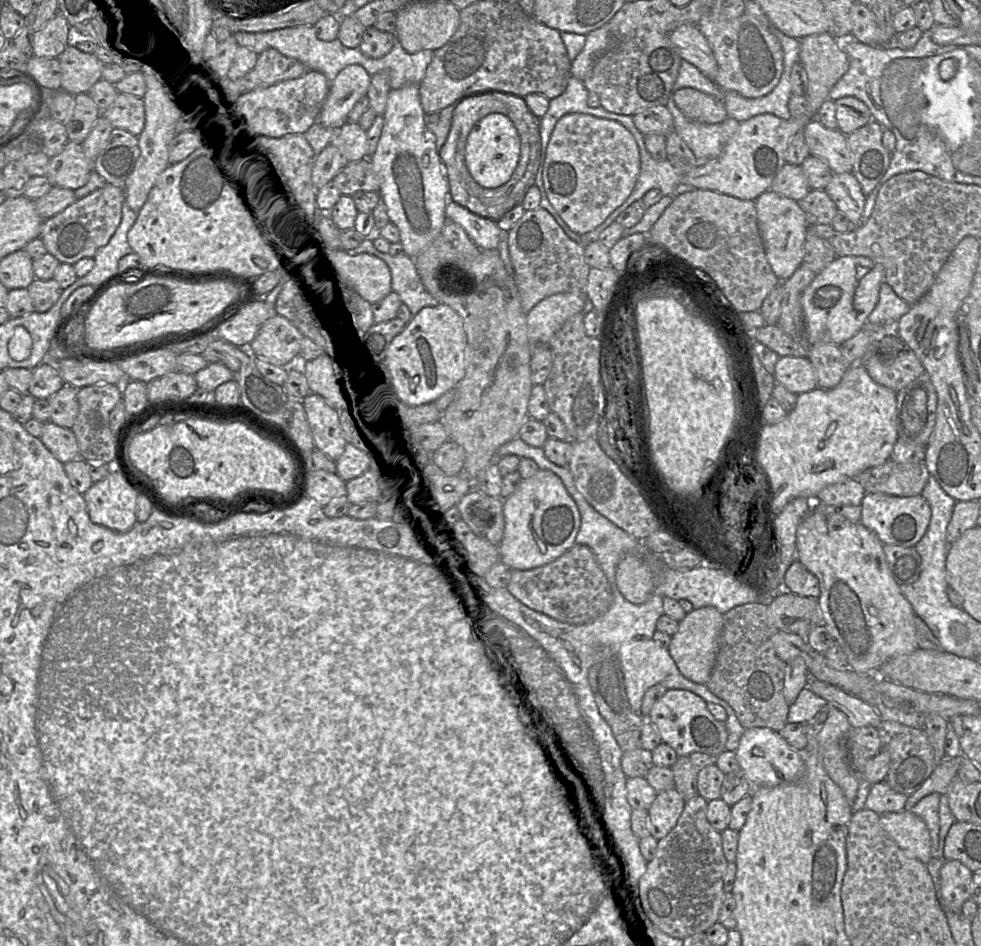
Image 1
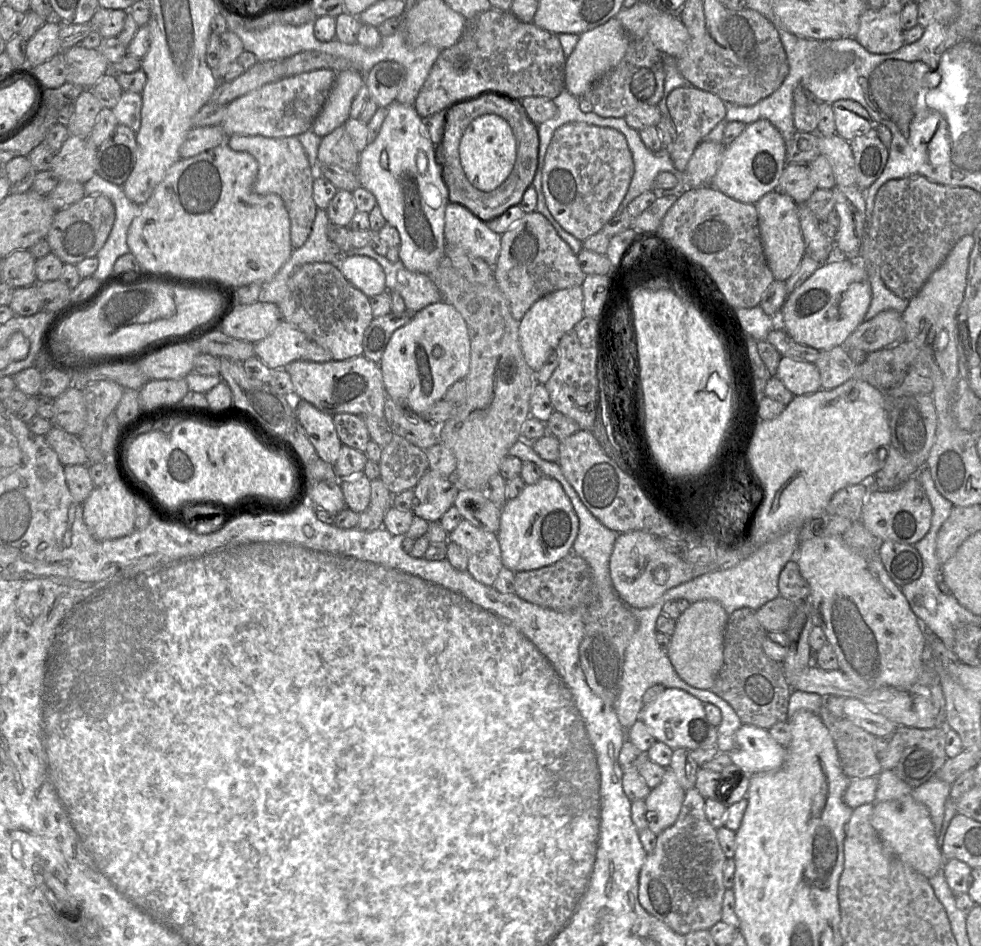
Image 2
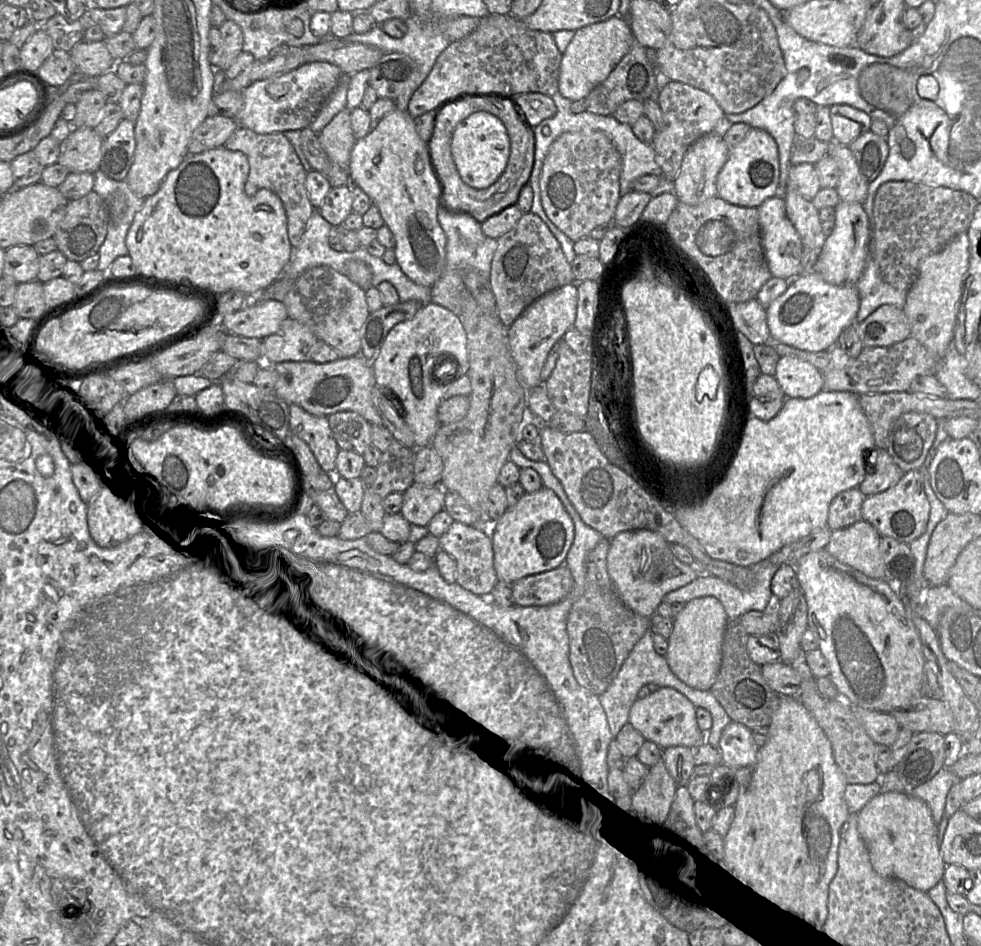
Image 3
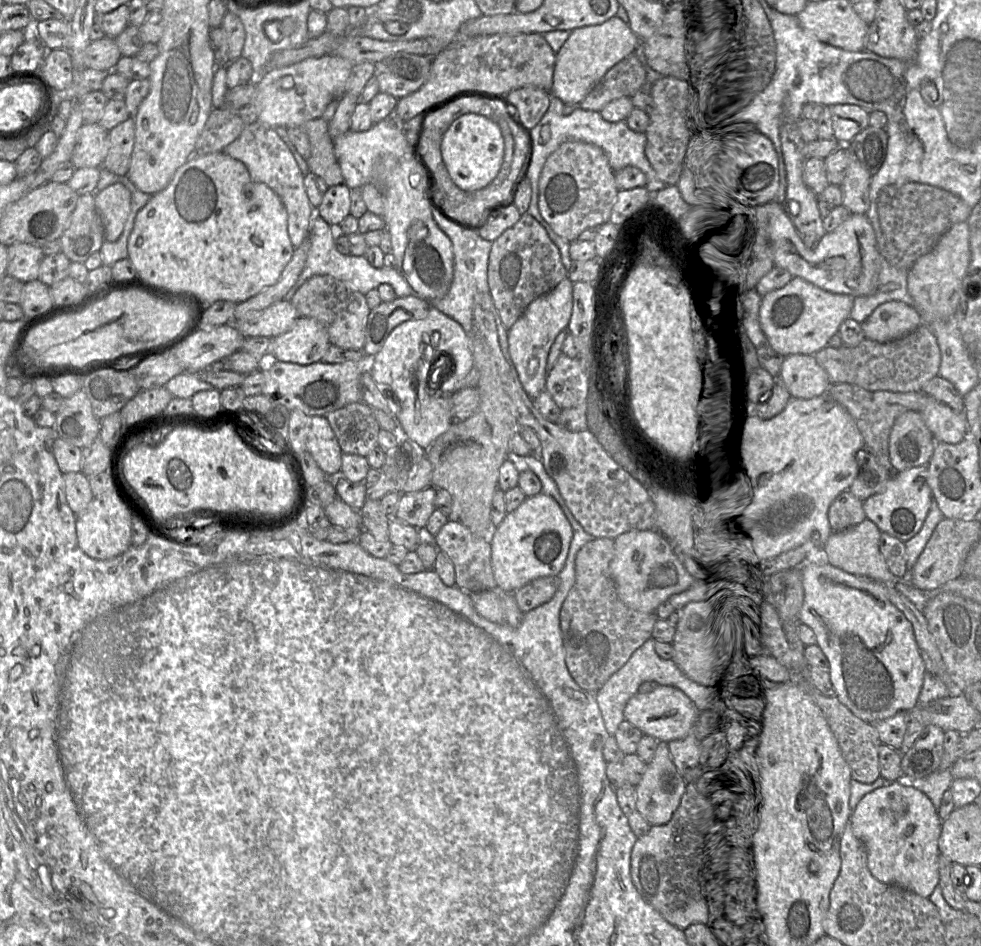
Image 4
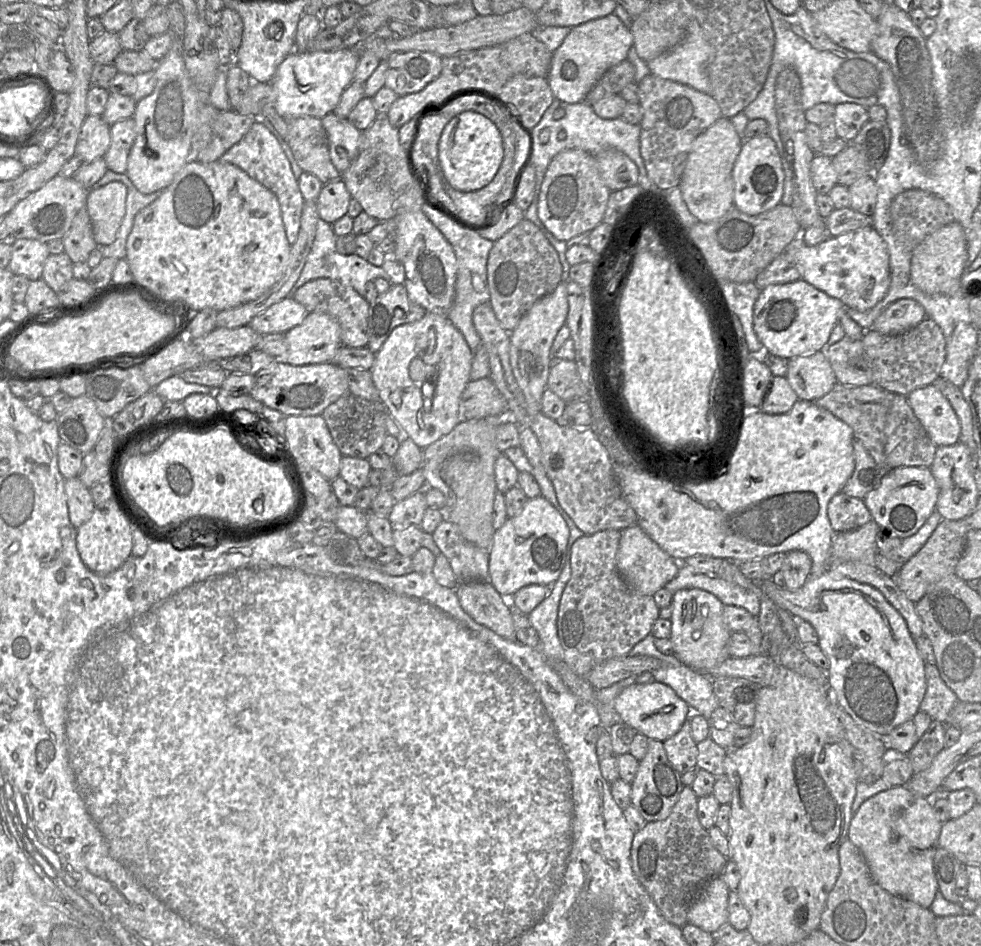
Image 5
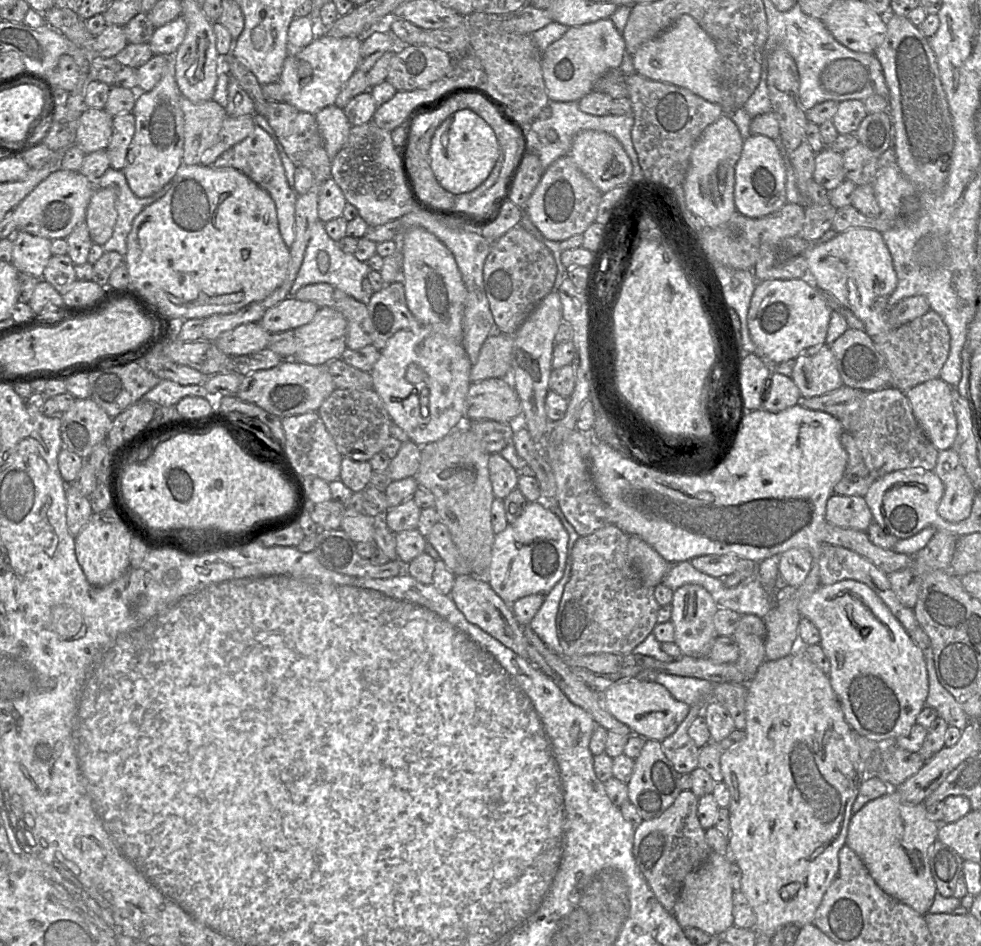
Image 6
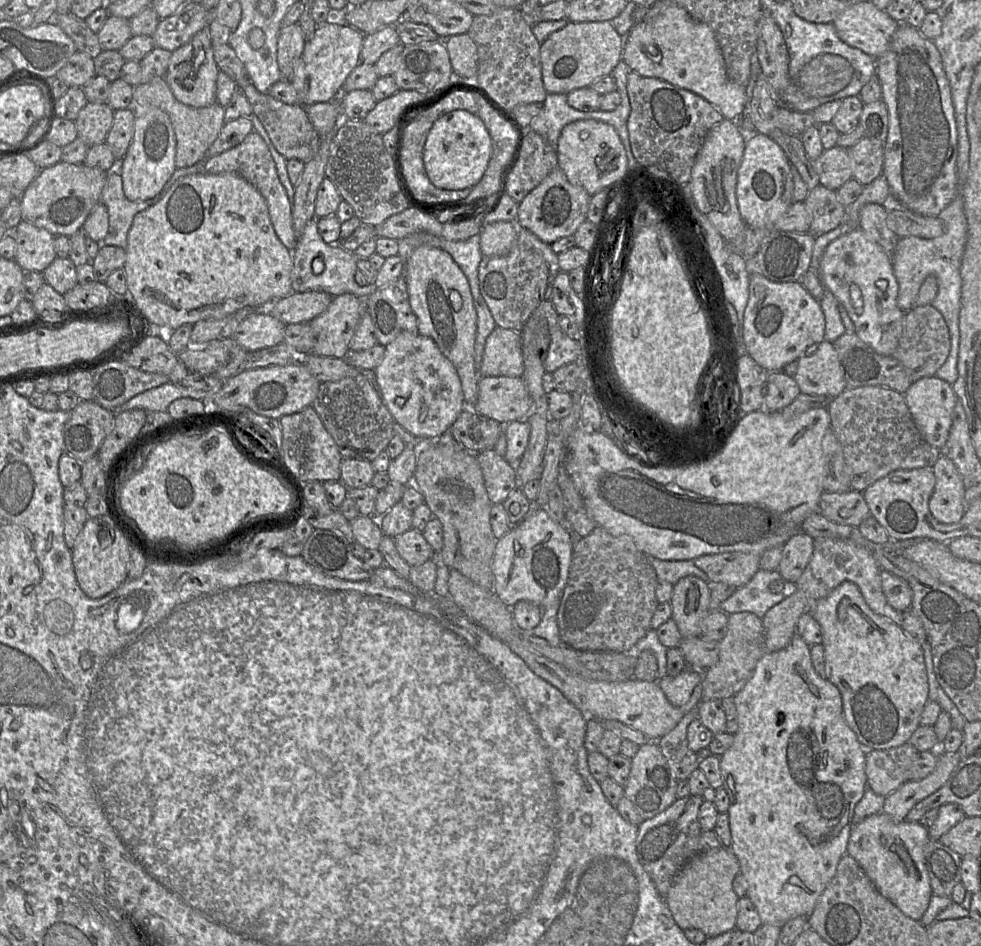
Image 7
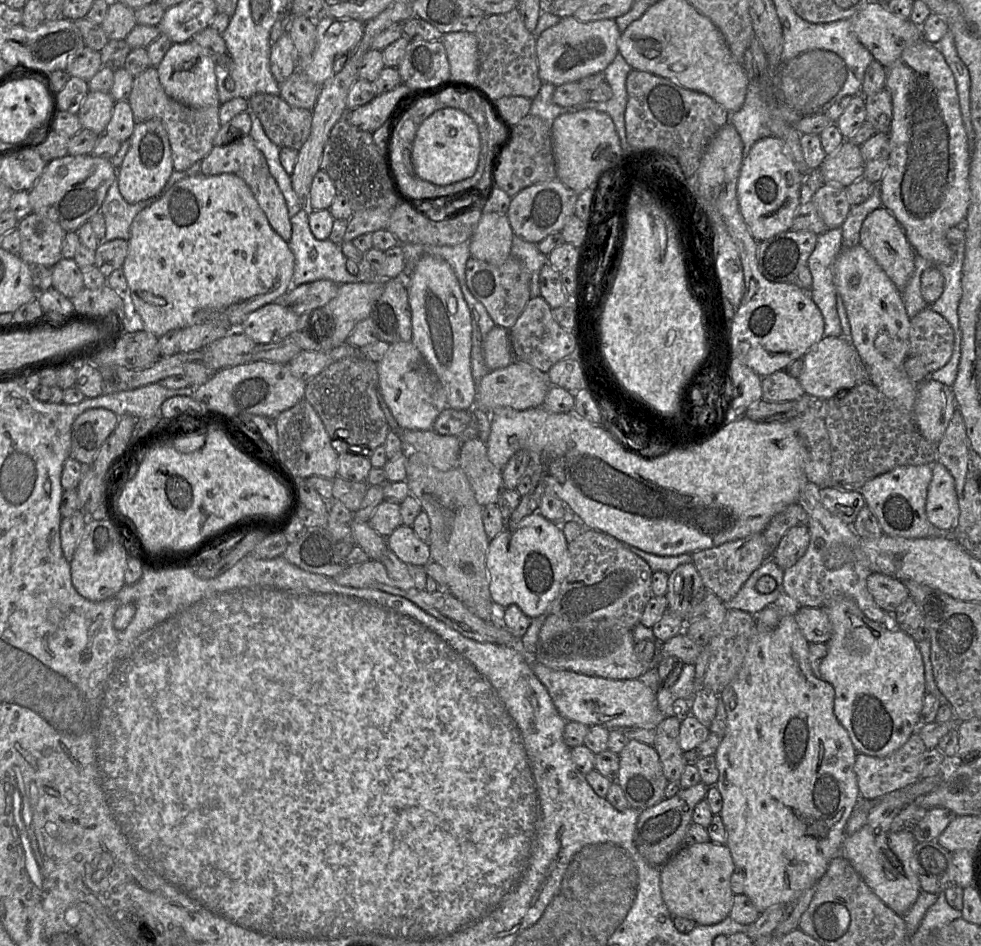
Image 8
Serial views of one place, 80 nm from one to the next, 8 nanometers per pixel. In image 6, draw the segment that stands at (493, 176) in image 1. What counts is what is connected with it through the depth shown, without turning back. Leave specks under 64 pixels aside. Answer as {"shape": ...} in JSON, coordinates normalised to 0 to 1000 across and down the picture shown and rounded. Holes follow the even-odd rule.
{"shape":[[[471,115],[453,127],[443,137],[437,156],[437,172],[448,195],[462,205],[476,204],[499,185],[510,164],[504,137],[479,115]]]}

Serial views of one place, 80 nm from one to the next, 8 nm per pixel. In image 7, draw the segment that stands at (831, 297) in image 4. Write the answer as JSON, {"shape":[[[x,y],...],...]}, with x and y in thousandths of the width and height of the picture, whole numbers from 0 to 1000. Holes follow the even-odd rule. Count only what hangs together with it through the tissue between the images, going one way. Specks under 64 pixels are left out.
{"shape":[[[774,289],[765,290],[757,358],[762,374],[783,391],[784,396],[813,381],[828,364],[840,360],[841,346],[836,319],[814,297],[788,298]]]}

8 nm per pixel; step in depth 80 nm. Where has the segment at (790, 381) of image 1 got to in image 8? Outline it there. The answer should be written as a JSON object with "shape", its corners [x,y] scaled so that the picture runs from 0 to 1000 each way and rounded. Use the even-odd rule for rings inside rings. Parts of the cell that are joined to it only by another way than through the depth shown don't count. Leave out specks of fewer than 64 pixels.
{"shape":[[[858,355],[840,356],[820,375],[820,389],[813,400],[821,415],[845,423],[857,413],[870,410],[882,402],[882,386],[869,362]]]}

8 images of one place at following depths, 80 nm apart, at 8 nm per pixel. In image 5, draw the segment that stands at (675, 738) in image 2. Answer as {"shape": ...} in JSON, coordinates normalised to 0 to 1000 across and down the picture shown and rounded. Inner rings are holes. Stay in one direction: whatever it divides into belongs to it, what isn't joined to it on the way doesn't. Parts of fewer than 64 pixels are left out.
{"shape":[[[669,720],[663,723],[645,722],[637,726],[628,737],[626,748],[632,762],[661,781],[675,784],[687,778],[706,754],[701,744],[683,725]]]}

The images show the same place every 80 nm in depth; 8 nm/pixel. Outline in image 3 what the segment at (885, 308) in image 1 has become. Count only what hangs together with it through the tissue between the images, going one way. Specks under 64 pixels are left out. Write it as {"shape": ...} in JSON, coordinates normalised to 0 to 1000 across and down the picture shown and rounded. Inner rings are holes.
{"shape":[[[884,271],[880,289],[873,298],[877,317],[873,340],[877,341],[895,325],[909,321],[920,327],[924,319],[925,308],[917,308],[903,299],[898,291],[896,281],[891,272]]]}

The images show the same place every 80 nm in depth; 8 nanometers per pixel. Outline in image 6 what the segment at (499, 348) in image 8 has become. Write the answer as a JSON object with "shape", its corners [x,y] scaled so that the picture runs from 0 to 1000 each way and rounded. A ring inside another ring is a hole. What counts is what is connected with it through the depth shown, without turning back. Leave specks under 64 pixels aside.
{"shape":[[[508,353],[497,355],[491,365],[486,383],[480,389],[480,405],[488,404],[498,400],[519,399],[523,364],[524,353]]]}

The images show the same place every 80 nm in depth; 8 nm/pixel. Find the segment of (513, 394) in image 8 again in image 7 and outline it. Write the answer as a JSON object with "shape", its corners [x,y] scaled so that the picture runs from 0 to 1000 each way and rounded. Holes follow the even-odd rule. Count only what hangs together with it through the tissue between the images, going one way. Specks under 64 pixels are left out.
{"shape":[[[491,397],[487,402],[486,424],[480,432],[518,448],[535,444],[540,429],[541,421],[532,399]]]}

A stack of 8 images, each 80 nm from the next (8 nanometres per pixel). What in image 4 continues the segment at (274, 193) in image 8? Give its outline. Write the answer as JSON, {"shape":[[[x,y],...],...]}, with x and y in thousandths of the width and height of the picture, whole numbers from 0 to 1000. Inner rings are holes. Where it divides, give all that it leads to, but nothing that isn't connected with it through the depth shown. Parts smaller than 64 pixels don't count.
{"shape":[[[262,128],[251,131],[245,144],[230,154],[227,161],[250,173],[257,192],[269,193],[283,206],[293,223],[293,241],[297,258],[300,262],[305,261],[315,249],[317,234],[322,224],[310,198],[311,186],[280,136]]]}

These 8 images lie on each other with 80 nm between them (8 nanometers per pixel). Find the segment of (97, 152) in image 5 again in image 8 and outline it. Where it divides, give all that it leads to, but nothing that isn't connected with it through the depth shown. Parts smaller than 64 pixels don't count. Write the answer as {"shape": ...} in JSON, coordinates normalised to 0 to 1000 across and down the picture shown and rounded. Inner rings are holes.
{"shape":[[[91,96],[78,119],[85,136],[103,144],[113,127],[118,107],[112,97]]]}

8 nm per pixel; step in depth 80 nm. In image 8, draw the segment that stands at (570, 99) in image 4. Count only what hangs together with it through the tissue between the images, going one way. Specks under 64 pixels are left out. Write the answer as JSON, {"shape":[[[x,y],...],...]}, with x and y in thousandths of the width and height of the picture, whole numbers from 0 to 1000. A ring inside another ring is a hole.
{"shape":[[[584,16],[572,19],[570,24],[555,32],[546,40],[551,86],[570,91],[589,87],[597,80],[615,76],[631,56],[632,37],[627,20],[592,23]]]}

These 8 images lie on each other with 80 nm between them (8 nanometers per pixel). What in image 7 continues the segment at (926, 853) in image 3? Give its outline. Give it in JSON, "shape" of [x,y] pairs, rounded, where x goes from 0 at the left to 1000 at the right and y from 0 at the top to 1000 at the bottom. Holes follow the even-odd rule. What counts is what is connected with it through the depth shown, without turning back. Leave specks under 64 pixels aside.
{"shape":[[[896,858],[869,872],[862,902],[874,910],[898,946],[907,951],[923,967],[938,974],[951,946],[943,913],[943,895],[947,889],[946,875],[938,869],[928,869],[923,866],[913,868],[905,860]]]}

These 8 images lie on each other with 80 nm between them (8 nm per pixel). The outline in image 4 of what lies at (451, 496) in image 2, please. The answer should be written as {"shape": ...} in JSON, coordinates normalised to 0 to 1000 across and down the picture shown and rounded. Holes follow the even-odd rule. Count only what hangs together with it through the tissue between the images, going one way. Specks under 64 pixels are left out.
{"shape":[[[438,514],[428,519],[410,521],[401,547],[424,559],[433,557],[437,547],[443,539],[444,517],[449,516]]]}

